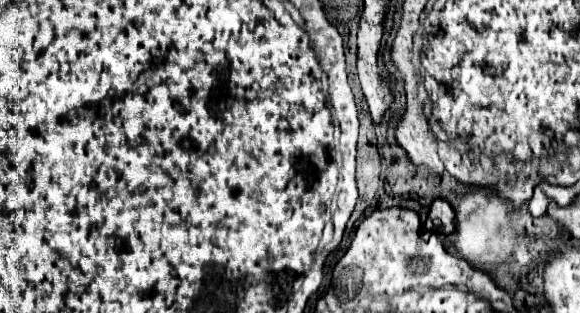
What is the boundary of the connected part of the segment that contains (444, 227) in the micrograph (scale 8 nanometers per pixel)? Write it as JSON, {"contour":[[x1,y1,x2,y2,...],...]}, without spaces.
{"contour":[[434,199,426,219,426,227,444,235,450,235,454,231,454,209,446,199]]}

